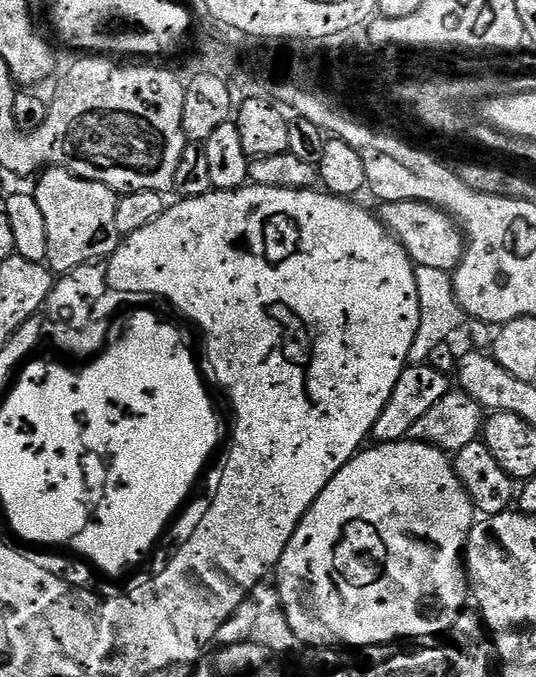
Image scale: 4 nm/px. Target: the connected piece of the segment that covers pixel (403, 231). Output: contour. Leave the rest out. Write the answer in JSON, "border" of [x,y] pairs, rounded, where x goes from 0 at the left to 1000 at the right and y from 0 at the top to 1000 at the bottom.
{"border":[[[744,295],[707,303],[705,323],[752,362],[776,393],[812,396],[841,403],[866,378],[866,344],[849,325],[825,307],[785,295]]]}

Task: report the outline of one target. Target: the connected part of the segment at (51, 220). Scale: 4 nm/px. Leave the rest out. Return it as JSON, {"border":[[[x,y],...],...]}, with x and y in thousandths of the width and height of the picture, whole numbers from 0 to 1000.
{"border":[[[95,245],[73,256],[67,269],[63,288],[78,309],[78,322],[86,322],[86,390],[99,403],[118,405],[138,399],[138,393],[194,387],[213,377],[228,353],[220,332],[213,329],[218,285],[190,275],[190,269],[162,266],[119,248]]]}

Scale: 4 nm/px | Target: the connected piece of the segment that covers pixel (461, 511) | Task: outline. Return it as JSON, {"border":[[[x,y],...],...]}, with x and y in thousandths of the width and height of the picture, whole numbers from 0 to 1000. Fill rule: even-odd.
{"border":[[[756,647],[726,656],[696,654],[694,662],[681,660],[638,688],[616,706],[616,712],[593,730],[593,736],[575,750],[575,756],[560,768],[549,783],[522,832],[511,845],[511,861],[522,870],[522,882],[534,901],[534,913],[541,919],[541,931],[549,931],[554,947],[575,957],[636,957],[662,960],[666,957],[698,957],[731,954],[741,948],[776,948],[782,939],[821,939],[834,935],[858,905],[868,903],[877,886],[877,864],[869,843],[869,811],[873,790],[892,758],[881,747],[881,737],[869,730],[854,700],[847,694],[838,669],[806,656],[791,656],[784,650]]]}

